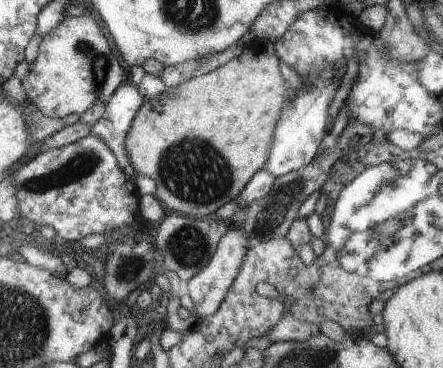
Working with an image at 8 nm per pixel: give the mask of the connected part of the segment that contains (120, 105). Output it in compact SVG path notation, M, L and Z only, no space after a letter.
M127 80L113 95L104 114L96 121L91 135L99 137L114 151L122 170L132 181L142 176L133 169L127 152L127 140L138 111L145 103L138 85Z

